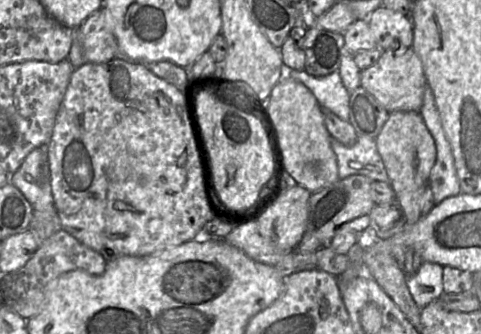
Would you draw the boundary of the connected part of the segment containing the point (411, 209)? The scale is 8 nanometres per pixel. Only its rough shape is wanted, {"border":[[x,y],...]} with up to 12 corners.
{"border":[[420,112],[389,114],[376,143],[407,223],[437,158]]}

